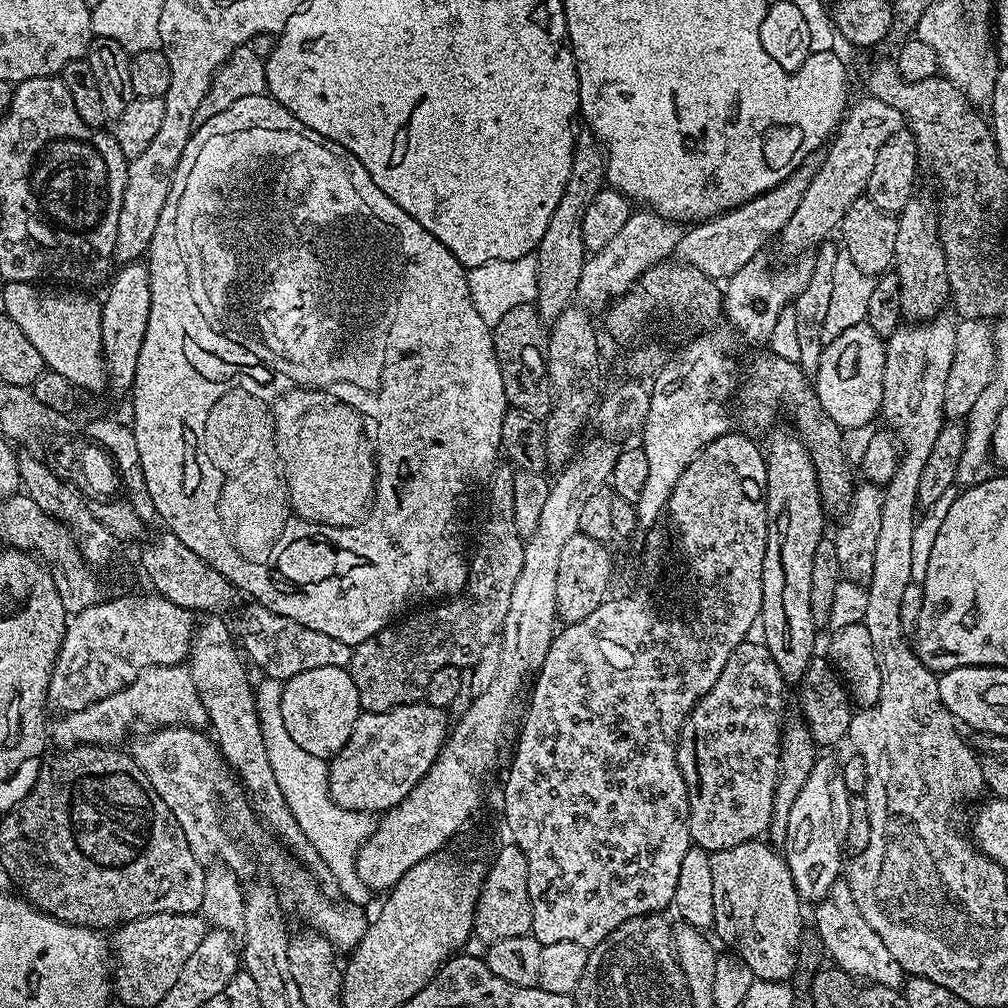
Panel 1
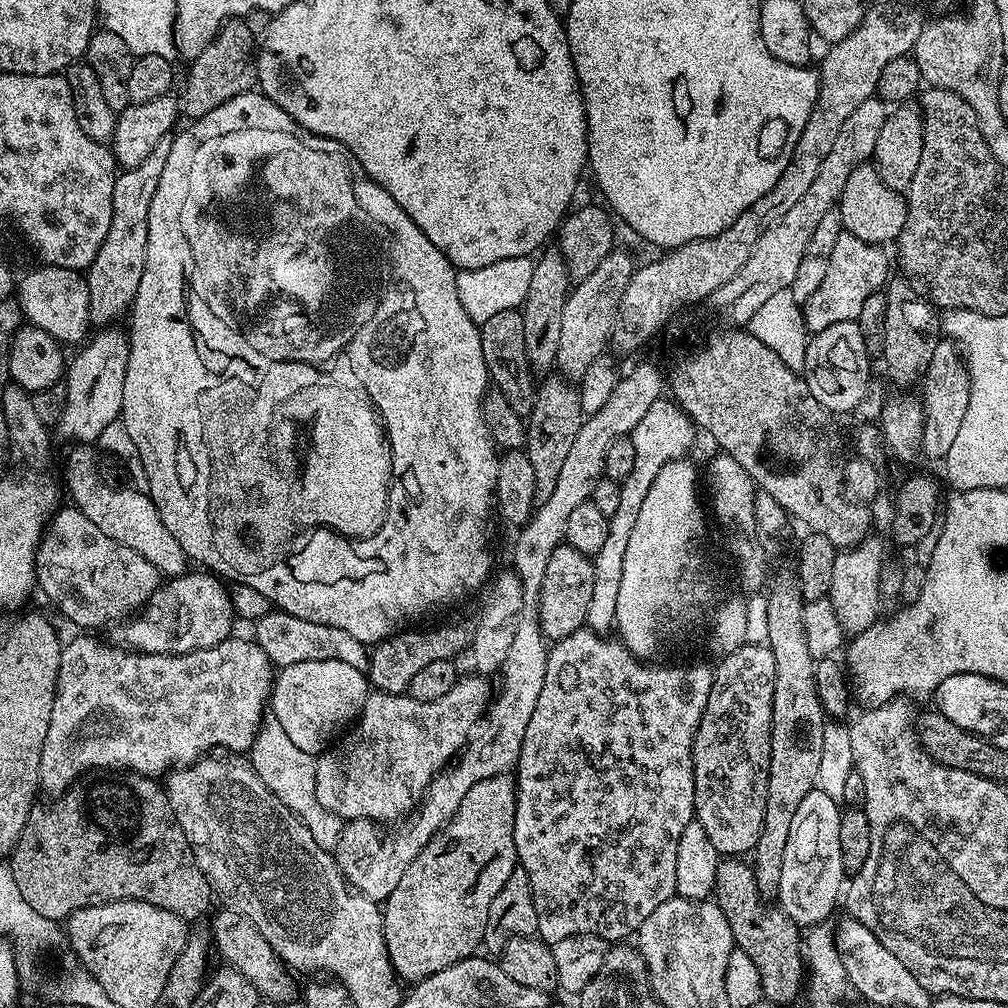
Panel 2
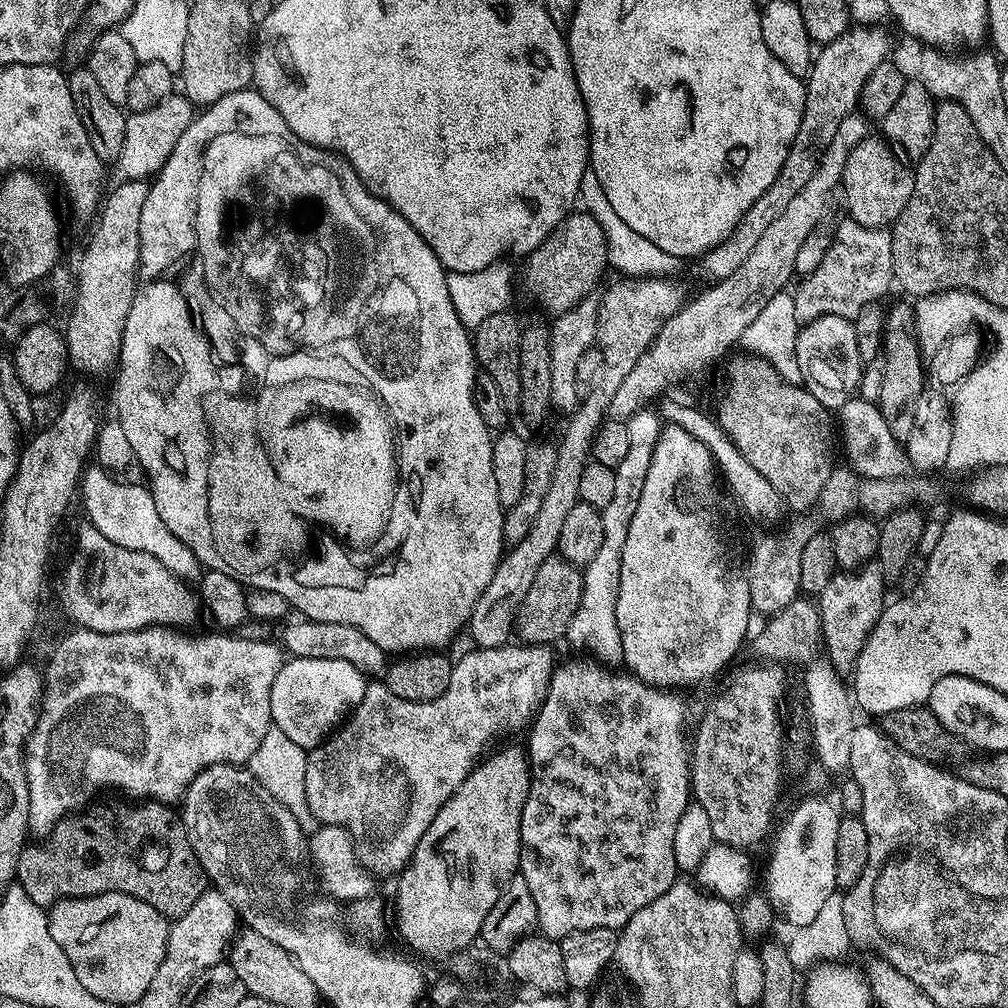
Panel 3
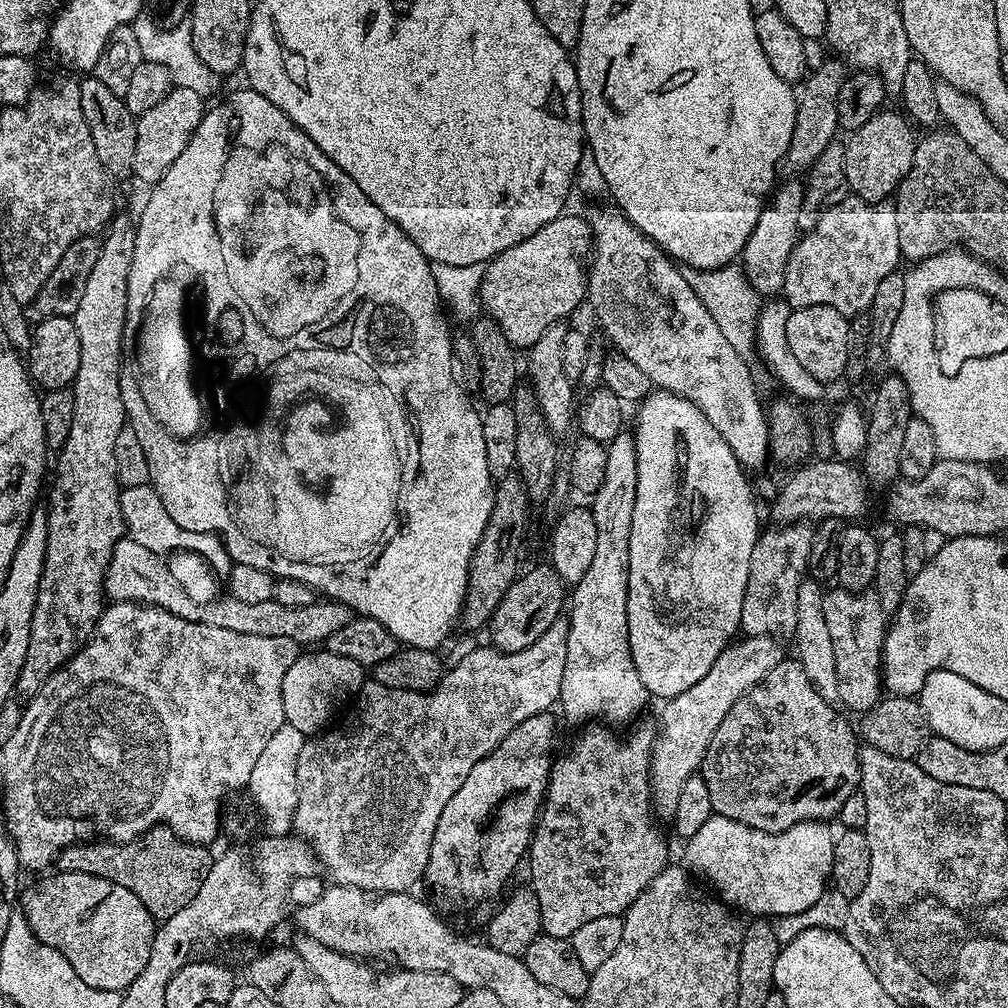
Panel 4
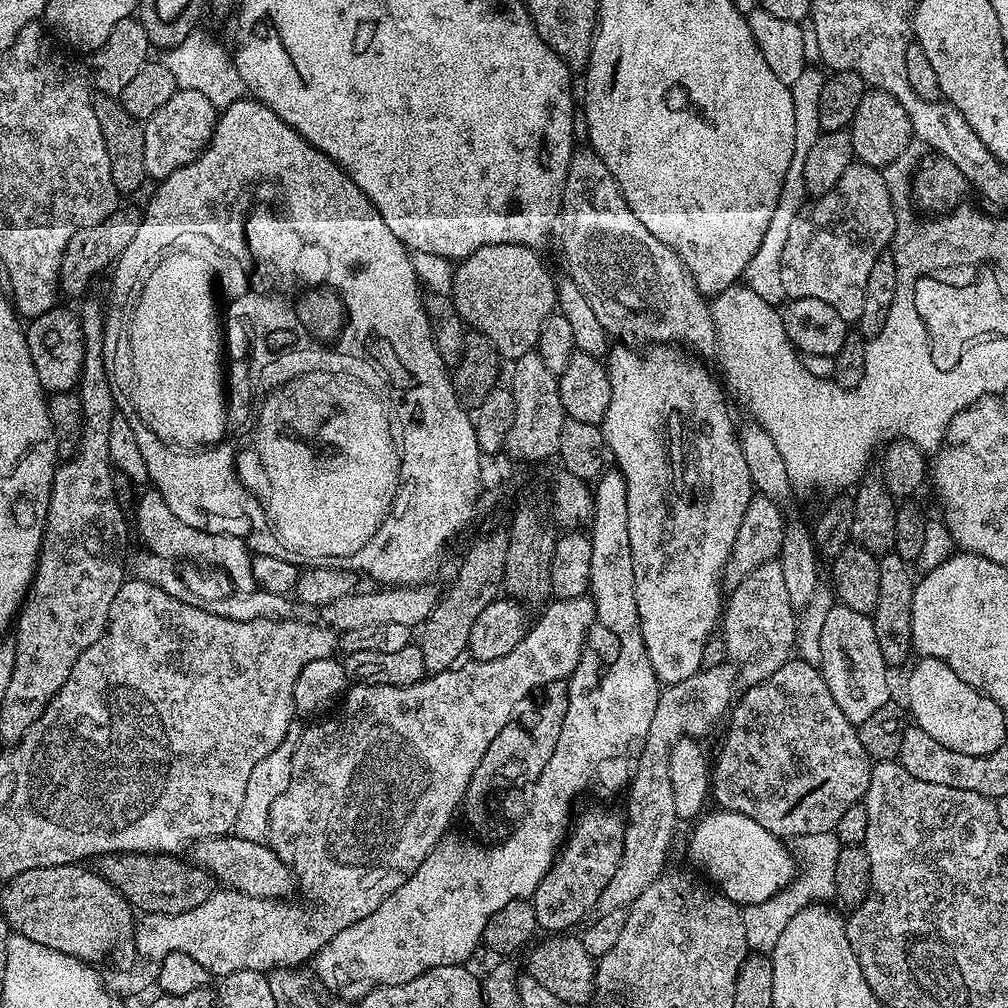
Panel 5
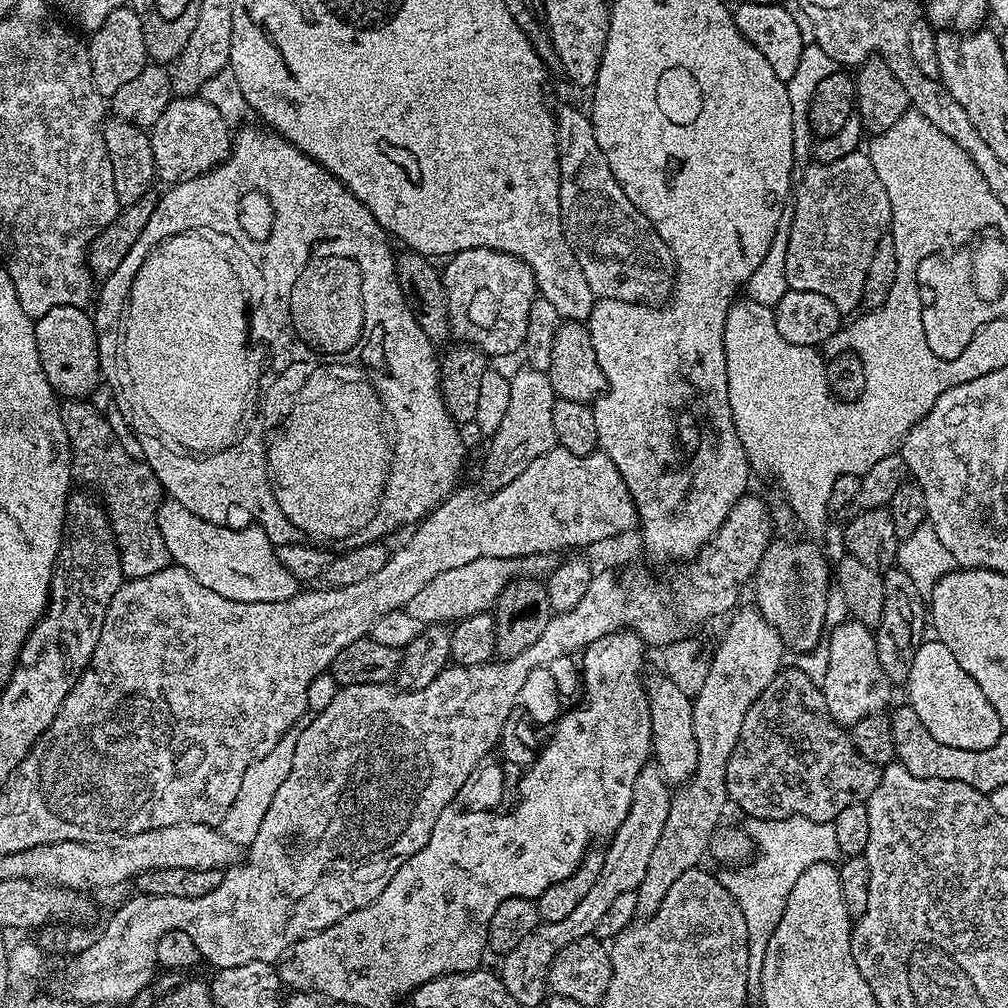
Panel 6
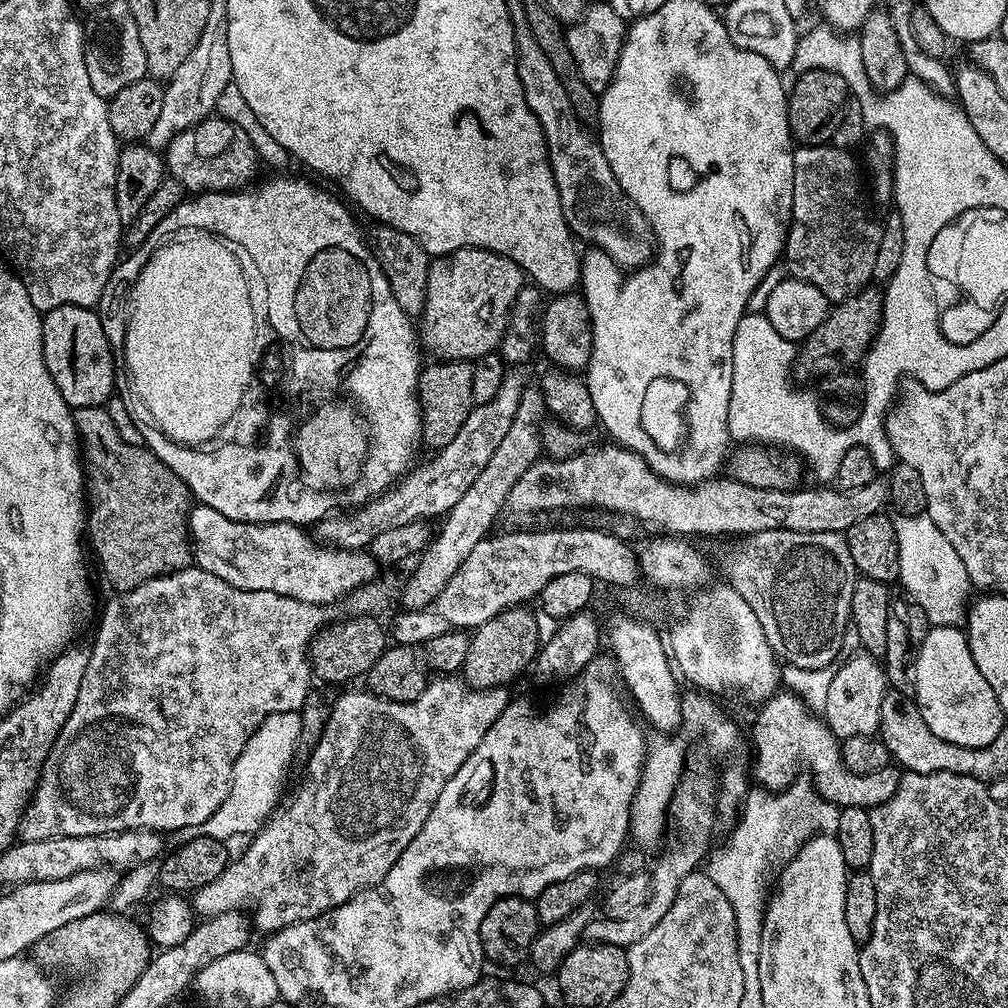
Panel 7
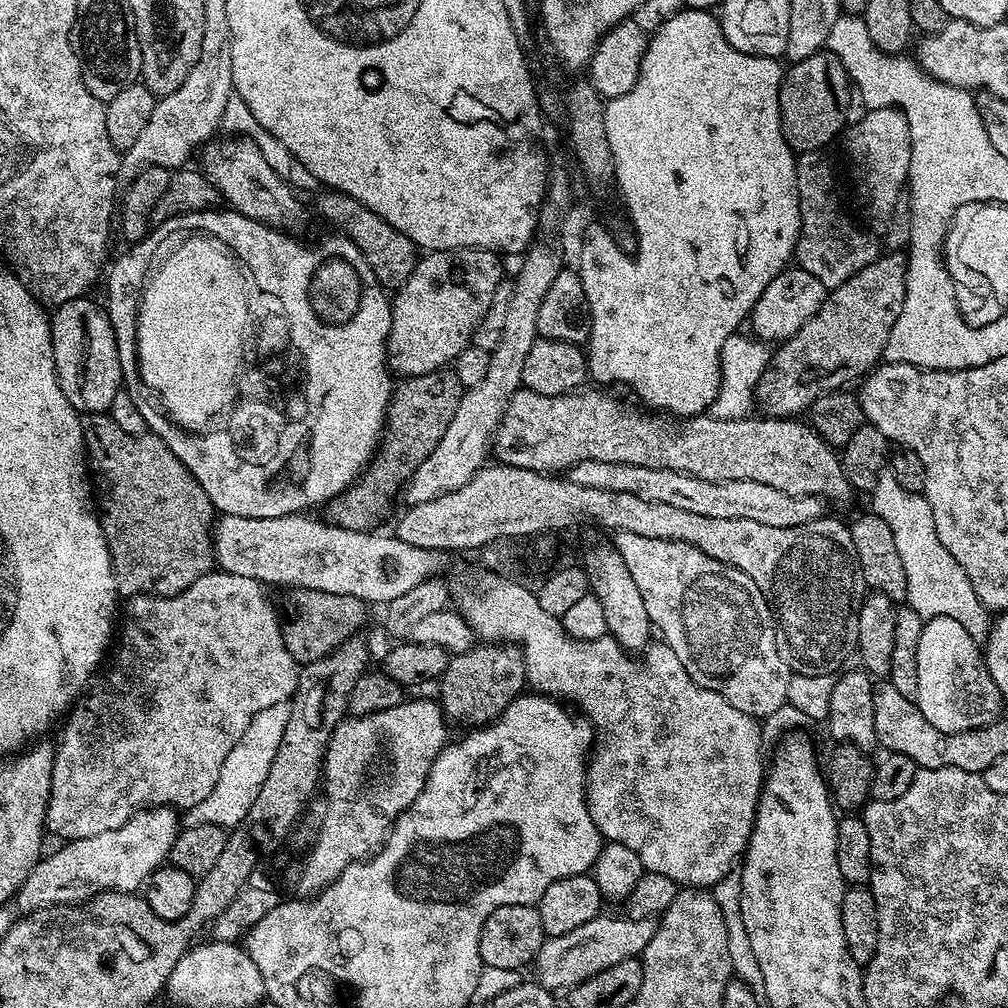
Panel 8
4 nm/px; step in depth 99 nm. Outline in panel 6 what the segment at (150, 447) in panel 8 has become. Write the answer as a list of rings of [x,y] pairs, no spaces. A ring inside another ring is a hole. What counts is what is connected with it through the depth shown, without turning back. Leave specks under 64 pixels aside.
[[[65,399],[60,406],[62,426],[66,426],[68,449],[72,455],[72,479],[77,485],[95,493],[99,503],[103,504],[118,546],[120,569],[125,577],[137,580],[158,574],[158,570],[172,564],[172,555],[170,550],[166,550],[166,542],[162,542],[154,511],[165,499],[164,487],[148,463],[120,445],[107,415],[88,403],[92,402]]]

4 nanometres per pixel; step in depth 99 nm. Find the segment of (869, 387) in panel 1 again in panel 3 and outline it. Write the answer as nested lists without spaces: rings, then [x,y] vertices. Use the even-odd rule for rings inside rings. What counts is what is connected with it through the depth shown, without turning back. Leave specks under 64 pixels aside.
[[[820,316],[817,320],[811,320],[803,325],[796,335],[796,354],[803,383],[809,392],[813,392],[819,400],[824,401],[825,408],[838,409],[844,397],[857,391],[862,371],[862,357],[859,354],[859,340],[855,336],[855,326],[849,317]]]

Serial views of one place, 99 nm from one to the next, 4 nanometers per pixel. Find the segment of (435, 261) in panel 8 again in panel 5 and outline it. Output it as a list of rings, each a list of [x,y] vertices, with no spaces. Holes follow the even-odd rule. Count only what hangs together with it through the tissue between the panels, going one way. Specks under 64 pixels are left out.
[[[487,244],[455,265],[452,276],[452,305],[469,329],[482,333],[505,361],[514,362],[533,351],[544,331],[544,324],[558,308],[558,280],[544,265],[541,253],[521,244]]]

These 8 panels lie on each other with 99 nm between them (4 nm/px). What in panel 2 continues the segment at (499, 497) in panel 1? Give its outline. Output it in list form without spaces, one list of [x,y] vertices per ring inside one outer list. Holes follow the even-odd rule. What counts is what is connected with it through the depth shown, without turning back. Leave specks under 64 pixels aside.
[[[416,628],[413,632],[401,630],[381,640],[371,649],[366,675],[368,683],[377,692],[407,693],[414,674],[430,662],[439,660],[452,660],[460,651],[467,649],[470,644],[466,632],[460,628]]]

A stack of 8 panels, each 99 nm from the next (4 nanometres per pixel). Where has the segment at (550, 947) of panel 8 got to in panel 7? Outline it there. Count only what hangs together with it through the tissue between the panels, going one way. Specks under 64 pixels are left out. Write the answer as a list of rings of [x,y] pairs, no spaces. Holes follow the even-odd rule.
[[[689,759],[686,766],[692,773],[688,771],[683,773],[685,776],[680,785],[678,783],[675,785],[670,805],[670,824],[671,827],[676,827],[678,837],[667,841],[669,844],[664,856],[658,857],[656,865],[650,868],[651,898],[646,902],[646,906],[632,911],[627,918],[614,918],[613,920],[594,918],[584,931],[583,939],[585,941],[618,946],[625,950],[634,946],[634,942],[646,938],[646,934],[650,934],[650,930],[654,930],[654,926],[658,926],[658,922],[662,922],[666,910],[670,910],[670,905],[674,902],[674,894],[678,894],[678,886],[682,882],[682,878],[686,878],[691,872],[695,872],[701,867],[702,861],[709,853],[708,842],[712,834],[714,820],[716,816],[718,817],[718,776],[715,768],[710,766],[706,760]]]

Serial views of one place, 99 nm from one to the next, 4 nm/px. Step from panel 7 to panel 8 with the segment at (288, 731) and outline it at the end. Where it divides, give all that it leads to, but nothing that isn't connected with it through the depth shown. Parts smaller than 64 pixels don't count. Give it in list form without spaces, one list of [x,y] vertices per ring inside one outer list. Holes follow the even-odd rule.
[[[288,704],[266,706],[266,710],[254,714],[250,726],[246,726],[246,734],[238,738],[238,746],[226,754],[226,762],[222,762],[222,770],[218,774],[218,782],[214,782],[210,798],[204,798],[198,806],[183,813],[183,827],[213,824],[231,830],[244,823],[250,806],[254,806],[254,798],[258,798],[258,790],[262,790],[262,782],[266,782],[270,762],[274,762],[274,754],[278,754],[282,730],[286,730],[287,721]]]

